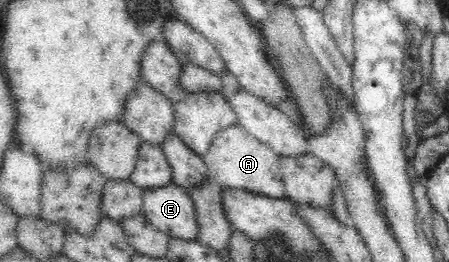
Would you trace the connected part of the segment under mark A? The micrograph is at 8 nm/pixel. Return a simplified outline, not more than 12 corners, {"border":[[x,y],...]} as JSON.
{"border":[[238,123],[203,155],[222,189],[284,198],[279,157]]}

